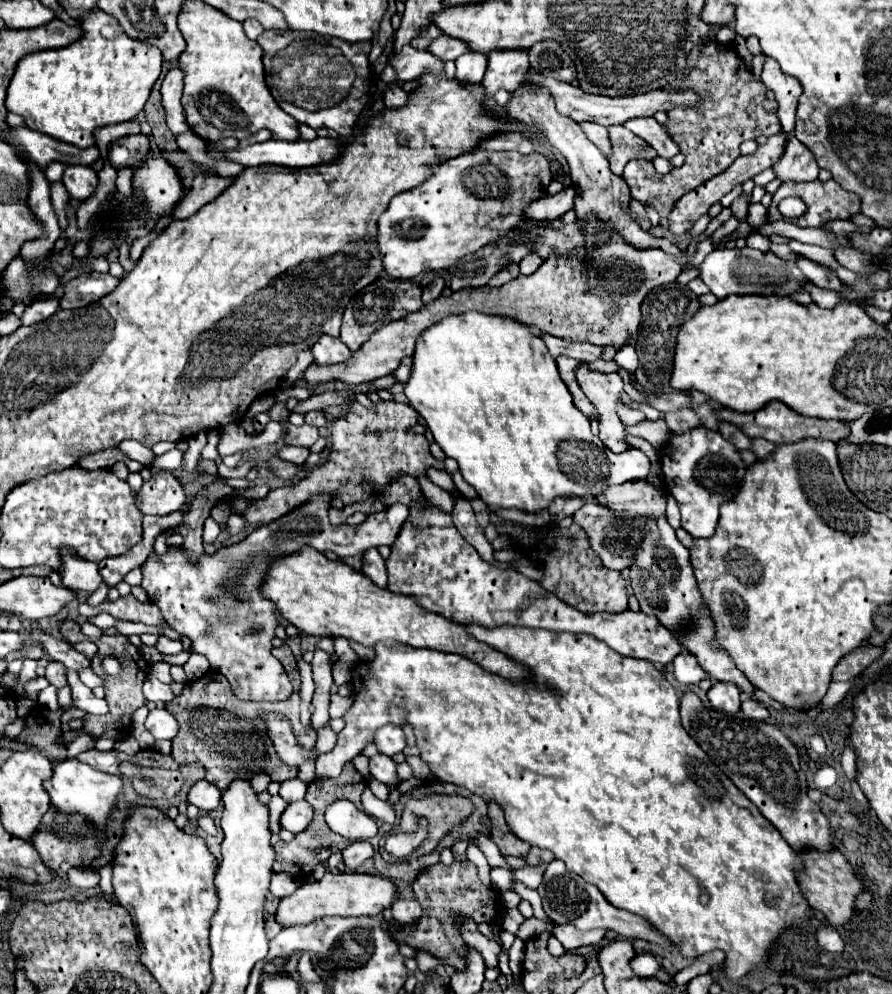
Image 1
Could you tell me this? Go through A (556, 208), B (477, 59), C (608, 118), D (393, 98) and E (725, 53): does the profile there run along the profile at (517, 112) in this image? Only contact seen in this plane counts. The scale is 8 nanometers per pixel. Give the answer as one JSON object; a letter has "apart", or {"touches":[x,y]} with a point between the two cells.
{"A":{"touches":[576,196]},"B":"apart","C":{"touches":[554,102]},"D":"apart","E":{"touches":[627,185]}}

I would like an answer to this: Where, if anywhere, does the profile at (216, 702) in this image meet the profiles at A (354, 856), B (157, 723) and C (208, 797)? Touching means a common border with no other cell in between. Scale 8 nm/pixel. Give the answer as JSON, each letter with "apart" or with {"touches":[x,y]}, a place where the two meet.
{"A":"apart","B":{"touches":[176,721]},"C":{"touches":[213,784]}}

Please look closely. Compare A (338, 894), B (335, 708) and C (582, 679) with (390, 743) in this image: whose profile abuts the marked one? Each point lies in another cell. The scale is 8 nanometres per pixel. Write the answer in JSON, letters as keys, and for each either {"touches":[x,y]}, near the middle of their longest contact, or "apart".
{"A":"apart","B":"apart","C":{"touches":[382,726]}}

